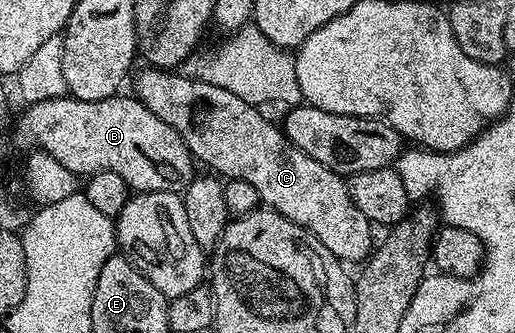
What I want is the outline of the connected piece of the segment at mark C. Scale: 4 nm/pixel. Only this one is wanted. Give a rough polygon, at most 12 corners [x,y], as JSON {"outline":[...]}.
{"outline":[[168,68],[135,97],[193,159],[345,264],[373,223],[347,181],[242,96]]}

